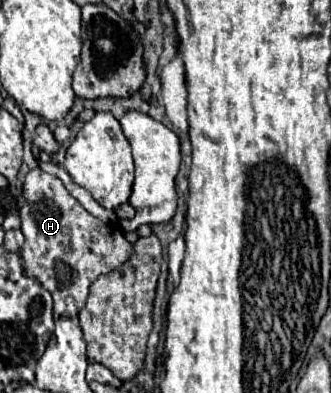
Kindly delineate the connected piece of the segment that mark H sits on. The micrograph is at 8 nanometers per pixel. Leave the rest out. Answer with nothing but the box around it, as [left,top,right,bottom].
[20,168,132,318]

